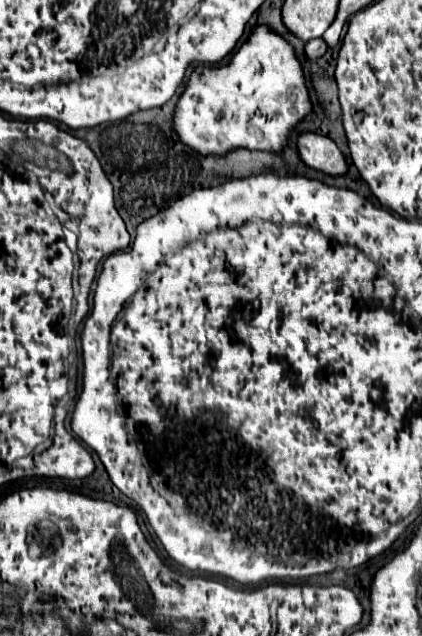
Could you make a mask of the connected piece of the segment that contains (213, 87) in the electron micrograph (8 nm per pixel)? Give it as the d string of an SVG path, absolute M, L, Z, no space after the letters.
M256 25L226 67L196 67L186 83L186 89L176 101L172 113L172 127L182 143L200 155L226 155L236 149L282 153L290 143L290 135L312 113L308 99L308 85L302 61L294 47L268 25Z

